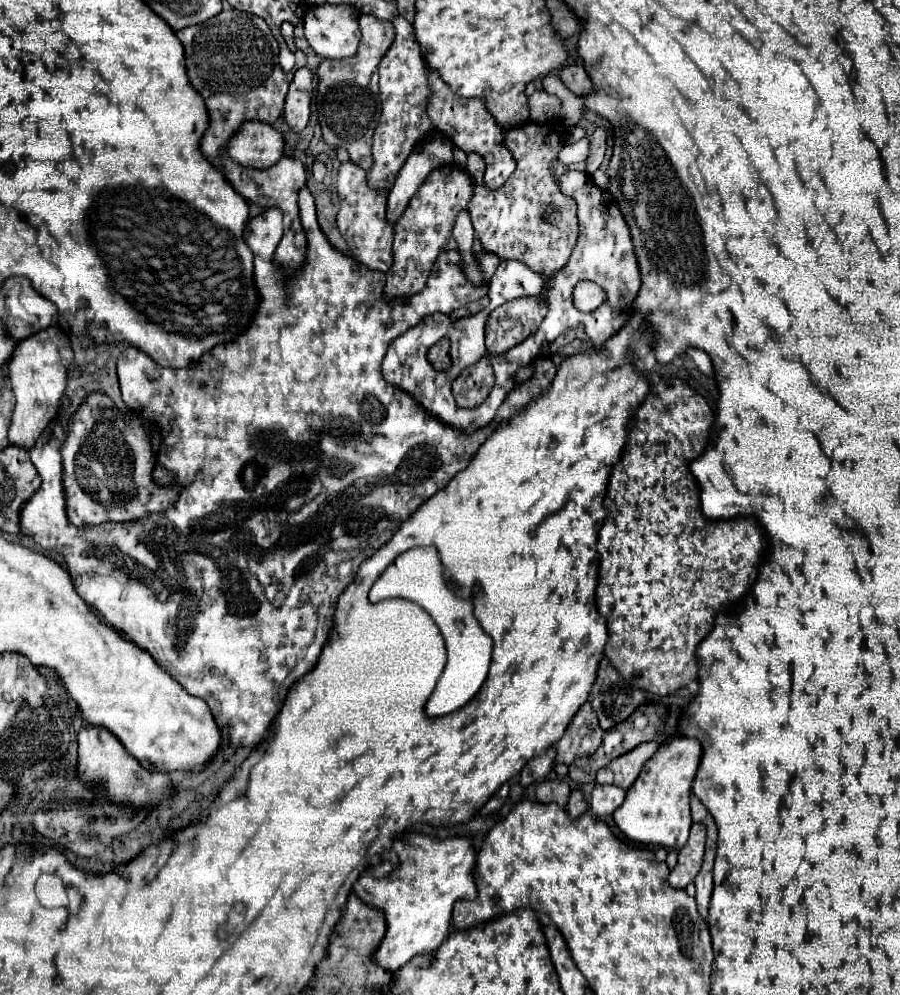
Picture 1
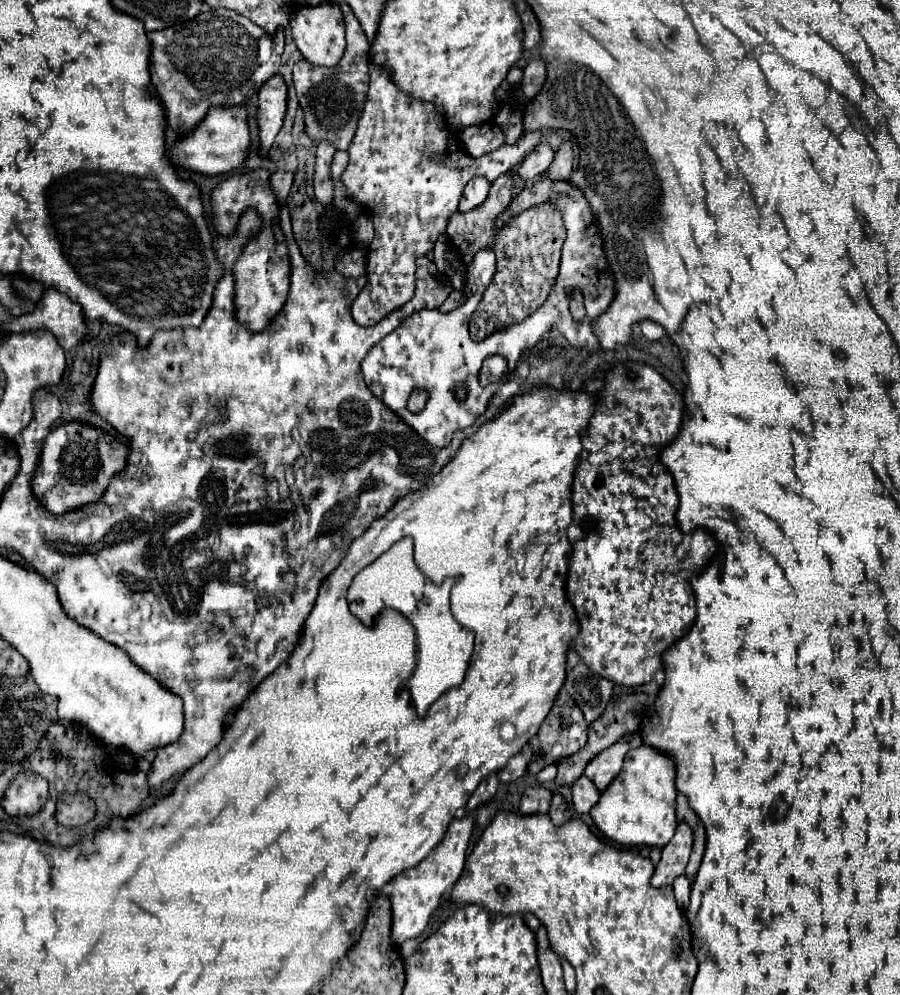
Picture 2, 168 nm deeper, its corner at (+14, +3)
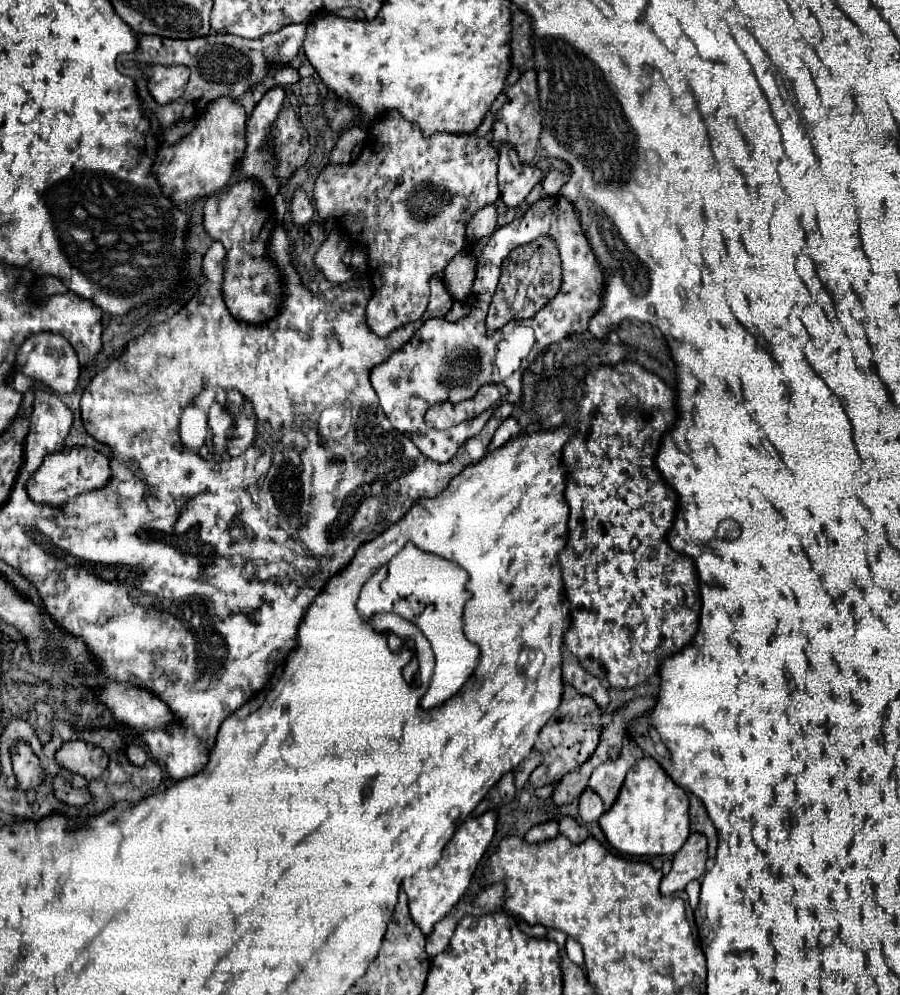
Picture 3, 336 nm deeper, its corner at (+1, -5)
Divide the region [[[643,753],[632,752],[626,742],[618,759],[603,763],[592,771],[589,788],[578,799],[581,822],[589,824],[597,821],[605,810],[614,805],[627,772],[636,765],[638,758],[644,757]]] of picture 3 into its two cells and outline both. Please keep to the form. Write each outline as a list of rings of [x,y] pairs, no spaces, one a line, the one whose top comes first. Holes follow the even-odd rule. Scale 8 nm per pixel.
[[[626,742],[618,759],[603,763],[592,771],[589,787],[600,796],[605,810],[614,805],[627,772],[636,765],[638,758],[644,757],[643,753],[632,752],[630,744]]]
[[[590,787],[586,788],[578,799],[578,812],[581,822],[585,824],[597,821],[605,812],[600,796]]]

